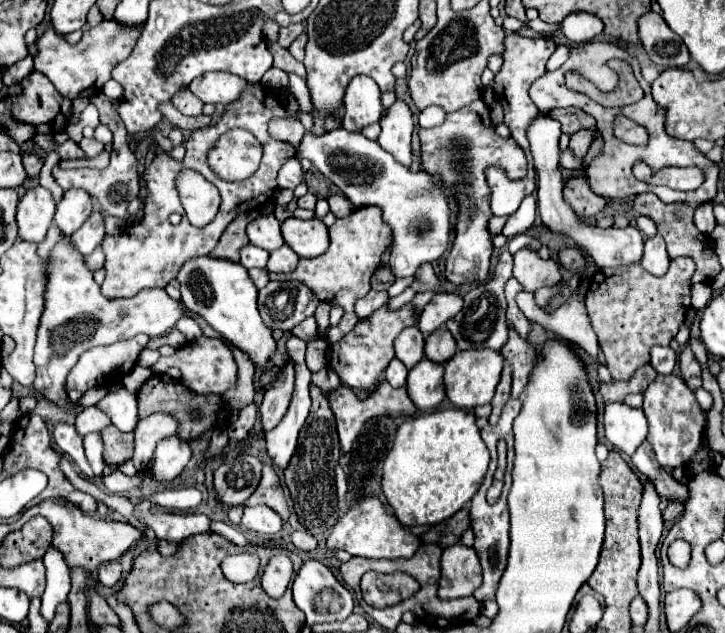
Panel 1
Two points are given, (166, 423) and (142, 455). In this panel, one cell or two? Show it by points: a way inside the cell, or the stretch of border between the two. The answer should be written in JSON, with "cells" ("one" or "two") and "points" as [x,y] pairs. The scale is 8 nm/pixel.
{"cells":"one","points":[[151,439]]}

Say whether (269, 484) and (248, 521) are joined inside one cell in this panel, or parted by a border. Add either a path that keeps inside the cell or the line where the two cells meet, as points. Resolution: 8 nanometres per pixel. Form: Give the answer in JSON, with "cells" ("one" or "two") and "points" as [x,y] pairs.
{"cells":"two","points":[[245,505],[250,507],[265,505],[266,507],[271,508],[271,510],[277,512],[277,514],[281,517],[282,523],[284,523]]}

